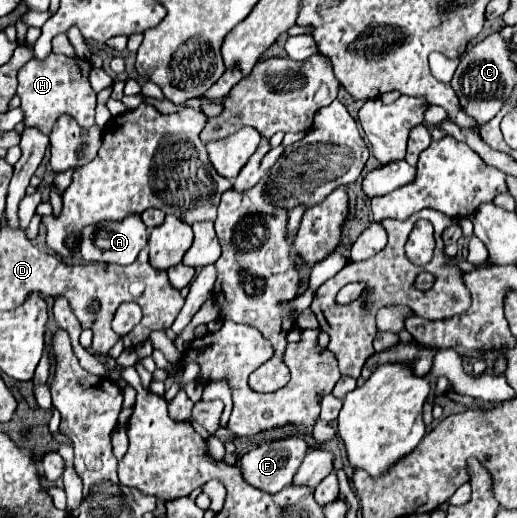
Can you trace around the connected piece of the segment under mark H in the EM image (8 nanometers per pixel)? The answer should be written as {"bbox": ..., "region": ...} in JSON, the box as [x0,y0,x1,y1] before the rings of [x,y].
{"bbox":[18,54,96,136],"region":[[[50,54],[44,60],[30,60],[18,72],[18,96],[22,100],[20,108],[26,114],[26,124],[40,128],[46,136],[52,132],[54,122],[62,114],[70,114],[82,128],[90,128],[94,124],[94,108],[96,108],[96,92],[88,82],[88,74],[92,64],[80,58],[68,58]]]}

